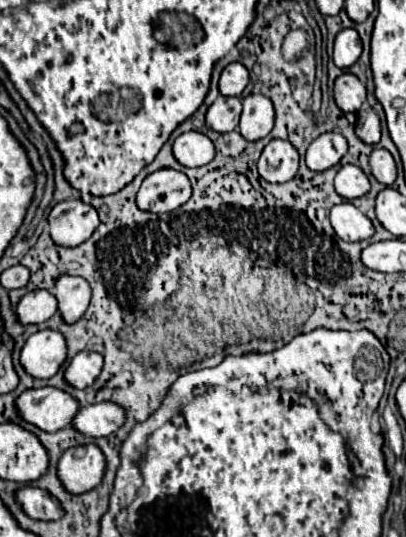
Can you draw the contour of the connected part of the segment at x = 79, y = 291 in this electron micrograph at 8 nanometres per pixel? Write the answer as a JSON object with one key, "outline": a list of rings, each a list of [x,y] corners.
{"outline":[[[63,275],[57,279],[55,297],[59,301],[59,311],[63,313],[65,321],[77,321],[91,299],[91,287],[83,277]]]}

